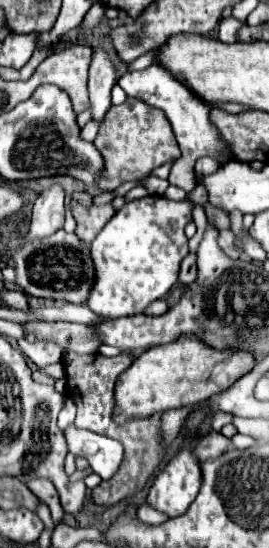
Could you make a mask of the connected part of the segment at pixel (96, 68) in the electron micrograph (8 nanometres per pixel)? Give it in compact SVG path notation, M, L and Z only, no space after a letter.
M98 49L92 57L90 63L90 79L88 79L88 89L90 89L90 109L94 119L104 121L104 113L110 107L110 91L116 83L116 73L114 67L106 55L106 51Z

